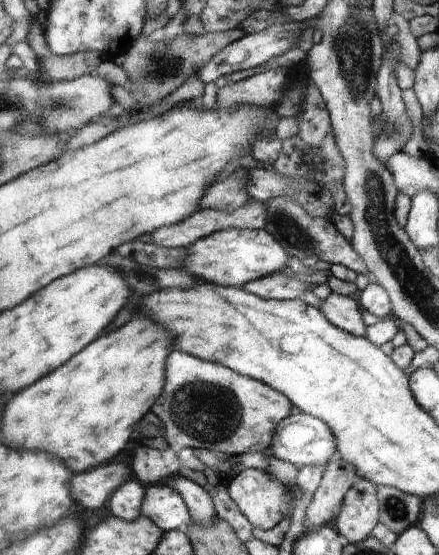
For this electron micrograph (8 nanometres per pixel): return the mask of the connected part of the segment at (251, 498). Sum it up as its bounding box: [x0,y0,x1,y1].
[229,467,291,529]

